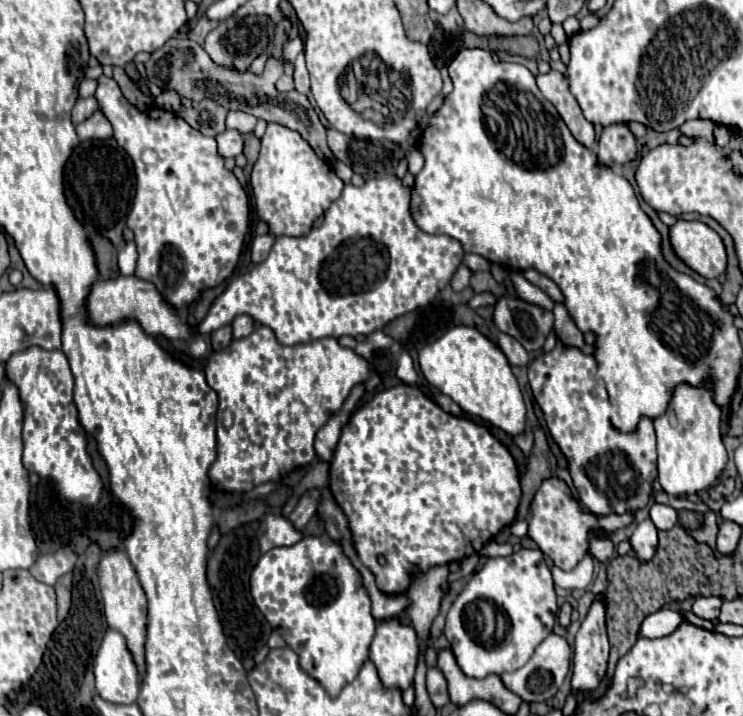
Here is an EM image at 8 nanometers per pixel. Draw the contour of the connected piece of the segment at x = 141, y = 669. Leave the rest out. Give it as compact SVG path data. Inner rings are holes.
M109 550L103 554L99 564L99 584L105 604L105 618L111 630L117 630L125 636L127 648L137 664L139 680L145 676L145 636L147 636L147 598L139 584L137 572L129 562L129 556L123 550Z

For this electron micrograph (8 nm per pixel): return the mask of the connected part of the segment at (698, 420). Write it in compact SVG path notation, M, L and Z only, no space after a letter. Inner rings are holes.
M689 384L677 386L669 410L655 420L659 456L657 480L667 496L679 498L683 494L697 494L715 486L715 482L727 466L727 450L721 442L719 422L721 410L713 402L711 390L695 388Z

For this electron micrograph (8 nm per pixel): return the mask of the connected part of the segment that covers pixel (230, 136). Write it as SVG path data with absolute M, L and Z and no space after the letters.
M225 130L217 134L217 146L223 158L235 158L243 152L243 136L237 130Z

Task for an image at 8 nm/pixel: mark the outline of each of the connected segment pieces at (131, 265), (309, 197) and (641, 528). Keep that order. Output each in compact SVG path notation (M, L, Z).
M127 242L119 250L119 270L123 276L131 276L135 272L135 262L137 262L137 250L133 242Z
M269 122L261 138L261 154L251 172L251 186L257 202L257 214L269 224L269 232L301 236L309 232L313 222L341 196L343 180L333 168L321 160L301 134Z
M649 518L639 522L629 542L631 542L637 558L641 558L641 562L647 562L649 558L653 558L653 554L657 550L657 528L655 528L655 524Z

